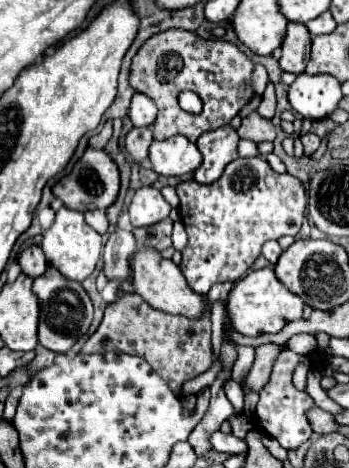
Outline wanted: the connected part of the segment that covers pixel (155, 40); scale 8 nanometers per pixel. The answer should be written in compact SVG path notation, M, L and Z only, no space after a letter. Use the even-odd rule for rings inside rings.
M171 28L151 36L139 48L131 62L129 84L135 92L149 96L159 108L159 116L153 124L155 140L183 134L191 142L197 142L203 132L229 124L253 98L251 72L253 62L235 44L225 40L205 40L195 32ZM183 90L193 90L199 94L203 100L201 114L189 114L179 108L177 94Z

